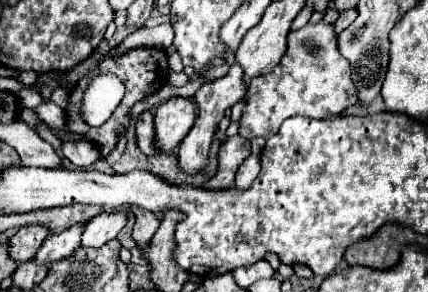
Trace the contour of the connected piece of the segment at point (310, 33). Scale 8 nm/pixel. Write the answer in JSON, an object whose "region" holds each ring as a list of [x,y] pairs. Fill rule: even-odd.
{"region":[[[317,22],[317,24],[307,24],[297,32],[289,32],[287,50],[285,50],[279,66],[275,66],[275,70],[271,70],[265,76],[253,78],[251,86],[247,88],[247,94],[245,94],[247,106],[243,110],[239,134],[245,136],[247,140],[257,138],[257,136],[271,138],[273,134],[277,134],[283,120],[287,120],[291,116],[305,116],[305,118],[333,118],[333,116],[339,116],[345,108],[349,108],[357,100],[355,98],[355,86],[353,86],[353,80],[351,80],[349,72],[351,72],[349,62],[337,50],[337,36],[335,36],[331,24]]]}

